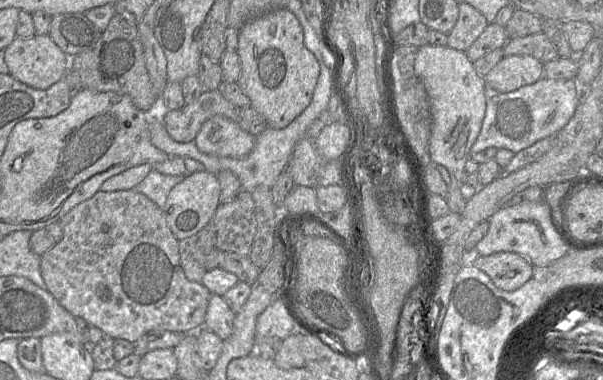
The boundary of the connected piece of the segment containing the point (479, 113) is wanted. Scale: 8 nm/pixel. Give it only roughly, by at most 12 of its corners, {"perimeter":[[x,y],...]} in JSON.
{"perimeter":[[419,47],[431,161],[463,211],[461,175],[486,112],[485,79],[466,52]]}

